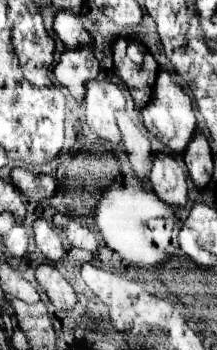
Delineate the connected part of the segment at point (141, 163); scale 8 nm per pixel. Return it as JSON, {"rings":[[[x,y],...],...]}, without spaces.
{"rings":[[[118,112],[116,114],[118,118],[118,126],[120,126],[120,132],[122,132],[122,150],[126,150],[130,154],[130,162],[132,162],[132,170],[138,178],[146,180],[150,168],[152,168],[152,162],[150,162],[150,154],[152,154],[152,148],[150,148],[150,140],[148,136],[144,134],[144,130],[140,130],[126,112]]]}

